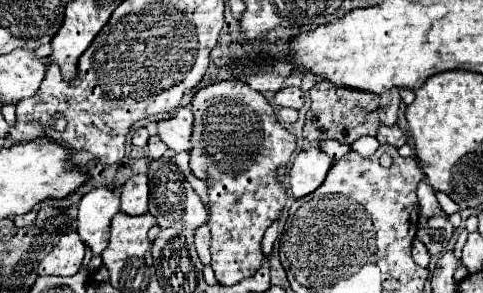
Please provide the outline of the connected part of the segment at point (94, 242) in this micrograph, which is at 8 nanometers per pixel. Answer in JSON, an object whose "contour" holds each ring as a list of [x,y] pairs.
{"contour":[[[103,185],[91,189],[79,203],[77,231],[93,255],[99,255],[109,243],[109,223],[119,211],[119,189]]]}

